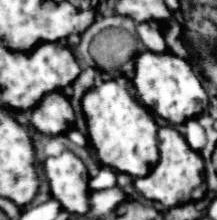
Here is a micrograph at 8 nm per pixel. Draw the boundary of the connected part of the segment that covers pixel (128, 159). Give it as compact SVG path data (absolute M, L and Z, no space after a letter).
M104 81L102 85L92 87L82 97L82 109L86 115L90 143L104 165L132 177L146 177L154 169L158 161L158 125L150 111L136 101L126 87L116 81Z

